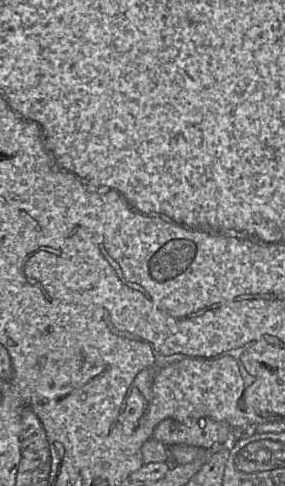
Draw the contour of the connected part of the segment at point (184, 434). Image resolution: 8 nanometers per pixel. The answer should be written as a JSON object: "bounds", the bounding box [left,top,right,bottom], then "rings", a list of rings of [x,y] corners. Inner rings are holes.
{"bounds":[152,417,245,448],"rings":[[[201,417],[191,423],[183,423],[172,418],[162,420],[154,429],[152,438],[166,446],[187,444],[209,448],[214,443],[234,444],[245,430],[232,427],[225,421]]]}

